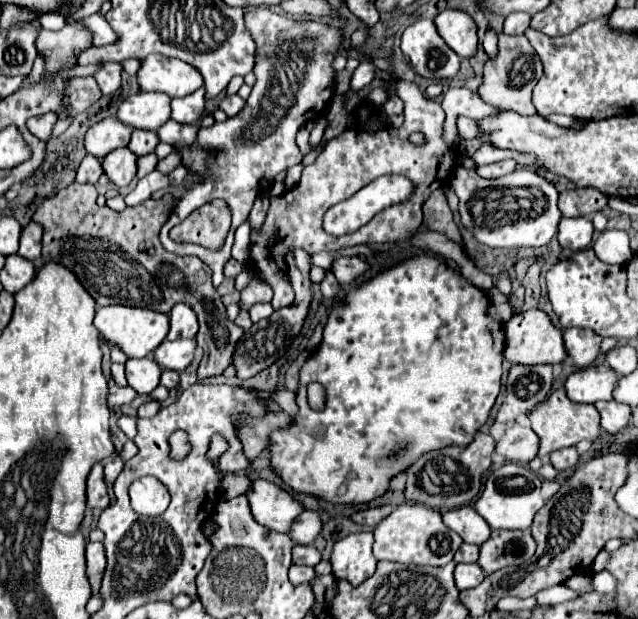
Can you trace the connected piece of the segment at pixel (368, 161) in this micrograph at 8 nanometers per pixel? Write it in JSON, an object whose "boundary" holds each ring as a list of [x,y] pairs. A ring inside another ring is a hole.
{"boundary":[[[397,80],[397,96],[405,102],[403,112],[405,122],[401,128],[383,128],[379,130],[379,134],[367,134],[363,130],[345,130],[343,134],[325,142],[323,152],[311,166],[303,168],[303,176],[293,190],[287,190],[285,194],[271,200],[263,230],[251,236],[253,248],[249,264],[253,270],[261,272],[265,280],[271,284],[275,292],[271,304],[275,310],[289,306],[295,296],[291,284],[287,282],[285,272],[287,264],[283,258],[289,250],[303,248],[305,252],[313,254],[321,250],[341,250],[343,246],[371,244],[375,240],[377,242],[407,240],[411,232],[415,232],[421,226],[423,202],[429,198],[433,190],[447,184],[449,172],[455,166],[455,150],[443,140],[445,112],[441,104],[423,96],[419,86],[407,80]],[[411,132],[421,132],[425,136],[425,144],[423,146],[411,144],[409,142]],[[439,172],[445,172],[445,182],[439,178]],[[381,174],[407,174],[407,178],[413,178],[415,186],[419,186],[419,190],[415,190],[415,198],[409,198],[399,206],[391,206],[391,210],[383,210],[383,214],[377,214],[373,220],[369,220],[361,230],[353,234],[345,236],[327,234],[323,230],[325,212],[331,206],[351,198],[357,190],[361,190]],[[263,242],[269,242],[269,246],[263,248]]]}

